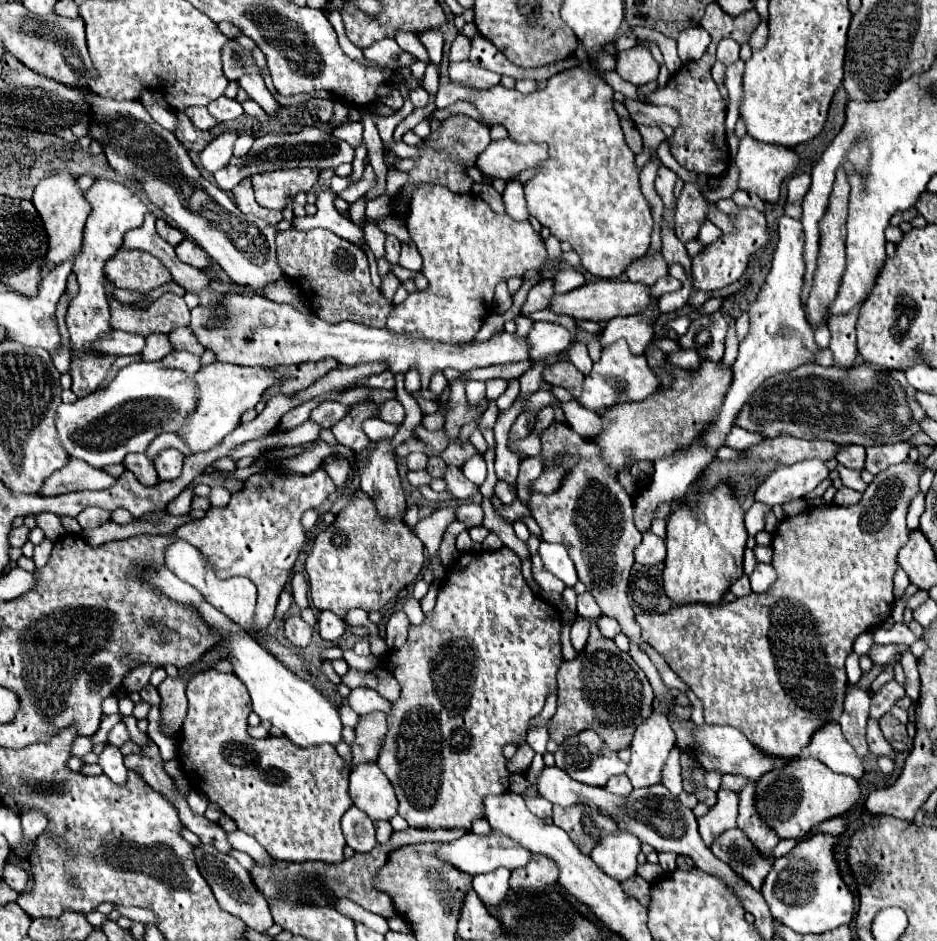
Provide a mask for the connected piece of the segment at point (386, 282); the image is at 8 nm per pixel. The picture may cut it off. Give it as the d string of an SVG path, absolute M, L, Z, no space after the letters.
M391 270L383 276L383 290L381 290L381 292L383 292L383 296L385 296L389 302L393 300L393 294L395 294L395 290L399 288L399 284L401 284L399 278L397 278Z

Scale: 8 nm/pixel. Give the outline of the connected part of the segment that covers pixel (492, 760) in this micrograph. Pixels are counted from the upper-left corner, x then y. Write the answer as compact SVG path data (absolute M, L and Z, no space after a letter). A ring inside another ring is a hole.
M503 546L495 552L483 552L483 554L475 554L475 552L467 552L463 554L455 566L449 568L449 576L443 582L439 596L437 596L437 604L431 616L425 618L425 622L421 626L411 626L409 628L409 638L403 644L403 648L395 650L389 654L387 658L387 670L397 678L397 682L401 684L401 698L397 702L393 702L393 710L387 714L387 736L383 740L381 752L379 752L379 760L377 766L381 768L381 772L389 778L395 796L399 800L399 810L397 814L401 818L407 820L409 826L415 828L465 828L471 830L471 822L475 818L483 818L483 798L485 794L501 794L503 790L507 790L505 784L501 784L501 780L509 780L509 770L505 766L505 756L503 756L503 746L513 742L513 744L521 744L525 742L525 732L527 732L527 724L533 716L537 716L543 710L543 704L547 700L549 694L557 692L557 680L555 674L559 670L559 664L563 662L563 654L561 654L561 624L559 624L559 612L547 604L545 600L537 598L531 588L527 586L527 582L521 576L521 560L519 556Z

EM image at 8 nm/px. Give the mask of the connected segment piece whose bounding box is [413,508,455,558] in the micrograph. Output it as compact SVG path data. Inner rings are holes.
M441 508L415 526L413 532L423 542L423 546L427 548L431 558L435 558L443 532L449 526L449 522L453 522L453 520L455 520L455 508Z

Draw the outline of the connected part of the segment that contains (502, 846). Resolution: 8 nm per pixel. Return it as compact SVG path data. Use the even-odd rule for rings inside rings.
M491 828L491 832L487 836L479 836L473 832L467 832L463 838L441 844L437 856L449 864L453 864L455 868L475 876L475 874L483 874L483 872L493 872L495 868L507 868L507 870L515 870L515 868L523 868L529 864L531 860L531 852L527 852L525 848L521 848L519 844L515 844L515 840L507 840L507 836L503 836L501 832L495 832Z

